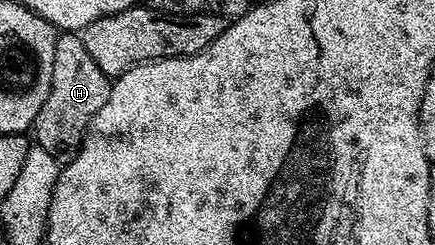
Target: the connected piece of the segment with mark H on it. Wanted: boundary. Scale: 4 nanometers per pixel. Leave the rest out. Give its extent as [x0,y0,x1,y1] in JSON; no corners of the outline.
[31,34,112,165]

